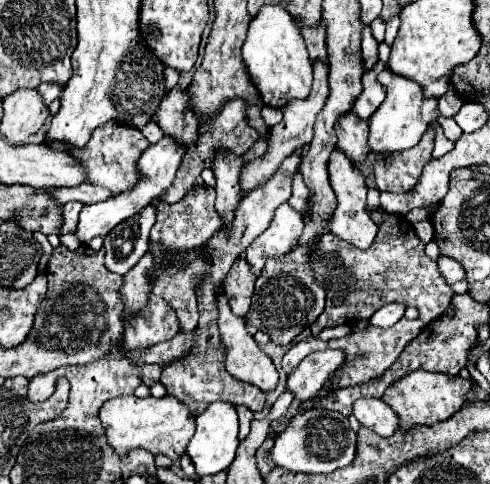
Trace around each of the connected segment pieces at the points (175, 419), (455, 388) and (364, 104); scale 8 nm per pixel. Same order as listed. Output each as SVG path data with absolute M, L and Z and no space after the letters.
M119 396L113 400L107 400L101 408L101 422L107 428L107 440L109 444L119 452L125 454L133 448L145 448L153 454L163 454L169 458L179 458L193 432L195 432L195 416L189 412L185 404L179 404L175 396L163 396L163 398L137 398L137 396Z
M417 370L417 372L411 372L411 374L403 376L395 384L391 384L385 390L383 400L399 416L399 428L401 430L411 430L411 428L423 426L423 424L431 426L431 424L441 422L441 420L447 420L449 416L453 416L455 412L459 412L461 406L467 400L467 394L471 390L471 384L473 384L471 380L463 380L461 376L449 378L449 376L443 376L443 374Z
M379 60L373 70L365 72L365 76L363 76L363 94L357 98L357 104L353 104L353 112L365 120L369 120L369 116L373 116L375 108L381 106L381 102L385 100L385 88L377 80L377 74L384 69L383 62Z

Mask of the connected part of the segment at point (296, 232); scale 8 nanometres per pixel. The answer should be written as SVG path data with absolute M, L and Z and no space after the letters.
M287 202L275 210L275 218L269 228L253 240L253 244L245 250L245 258L251 264L253 272L259 274L267 262L267 258L287 254L299 240L303 232L303 216L291 208Z

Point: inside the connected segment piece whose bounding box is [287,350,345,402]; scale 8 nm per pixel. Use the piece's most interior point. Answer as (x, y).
(307, 379)

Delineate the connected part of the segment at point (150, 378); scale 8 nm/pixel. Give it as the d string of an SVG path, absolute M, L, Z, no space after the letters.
M141 366L141 372L143 372L143 382L147 386L151 386L153 382L157 382L159 376L161 376L161 368L159 366Z

